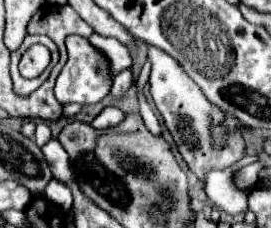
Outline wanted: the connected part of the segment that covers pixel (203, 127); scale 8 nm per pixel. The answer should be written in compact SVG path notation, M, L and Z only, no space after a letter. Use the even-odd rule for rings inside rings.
M149 46L147 58L151 60L149 84L151 84L151 96L155 100L155 106L163 114L165 126L169 128L173 140L177 142L183 160L197 174L197 178L203 182L203 174L207 170L211 170L211 168L227 168L227 166L235 164L237 160L241 160L243 150L245 150L245 142L243 142L243 138L239 134L227 136L227 142L221 148L215 148L211 144L209 128L215 122L223 120L225 114L219 108L215 108L203 96L203 92L199 92L199 86L183 72L183 68L179 68L179 64L175 64L175 60L171 60L171 56L167 56L167 52L163 52L159 48Z

